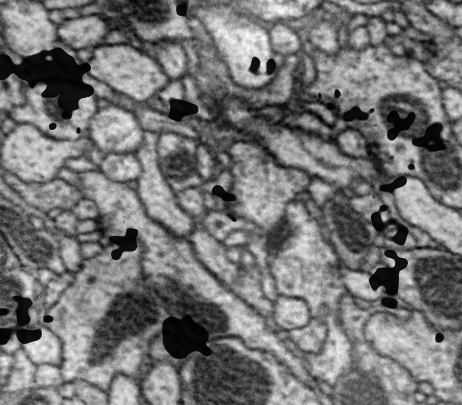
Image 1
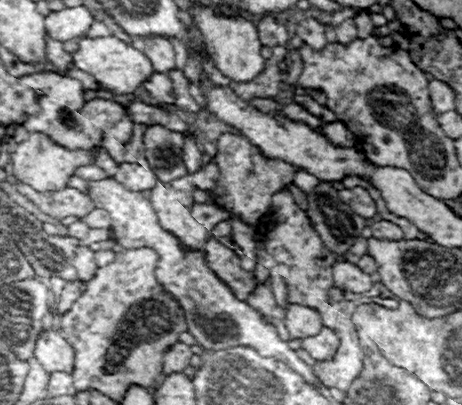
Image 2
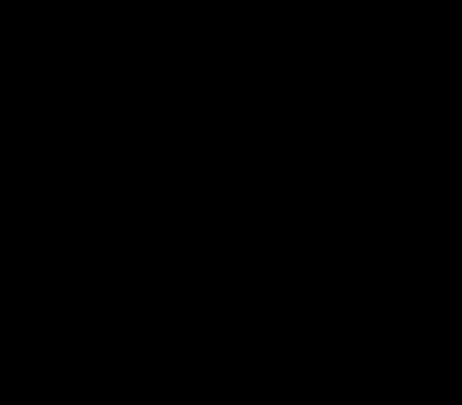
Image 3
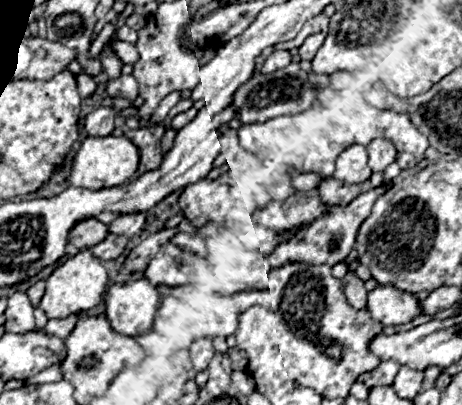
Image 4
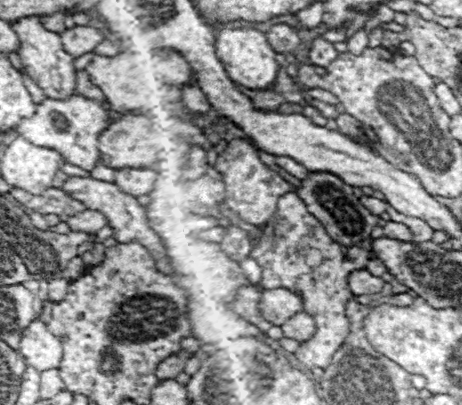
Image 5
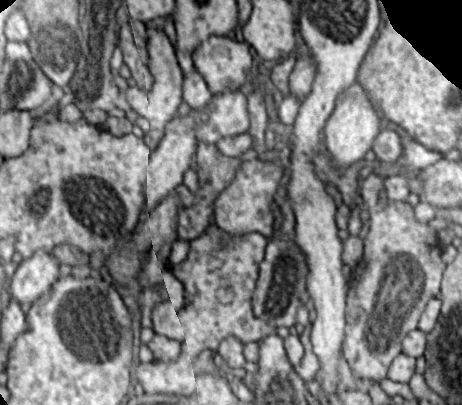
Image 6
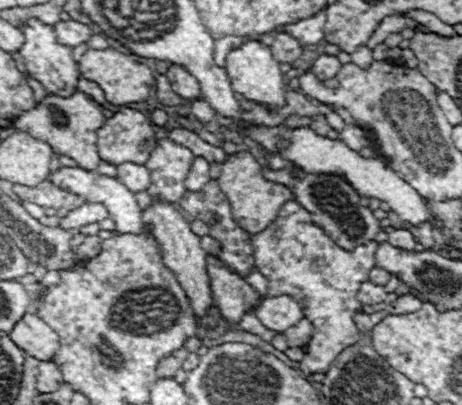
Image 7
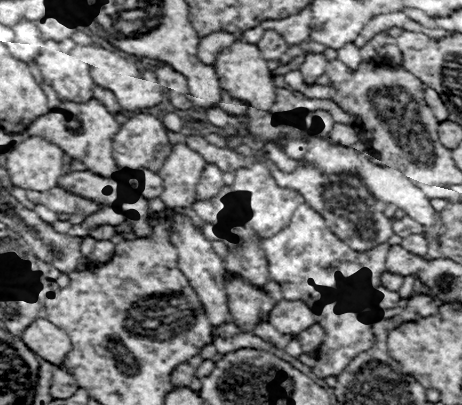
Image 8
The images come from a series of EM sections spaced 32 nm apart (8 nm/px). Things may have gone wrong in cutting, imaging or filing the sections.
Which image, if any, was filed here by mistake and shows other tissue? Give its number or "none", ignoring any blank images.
none

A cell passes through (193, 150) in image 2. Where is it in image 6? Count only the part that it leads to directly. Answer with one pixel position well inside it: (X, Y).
(232, 149)

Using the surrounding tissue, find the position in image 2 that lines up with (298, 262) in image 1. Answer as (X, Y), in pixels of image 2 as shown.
(285, 253)

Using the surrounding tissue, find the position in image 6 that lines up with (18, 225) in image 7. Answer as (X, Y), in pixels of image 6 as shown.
(95, 54)

